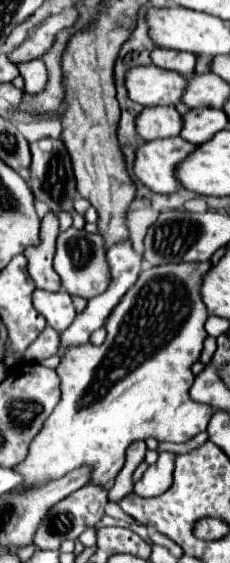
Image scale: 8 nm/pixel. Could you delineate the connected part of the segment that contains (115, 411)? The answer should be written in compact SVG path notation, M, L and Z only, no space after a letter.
M178 263L144 269L108 317L106 341L100 347L92 343L74 347L62 357L56 367L56 373L62 379L62 399L46 419L42 431L34 437L26 461L16 467L16 471L24 475L24 485L60 479L82 465L90 467L90 483L106 485L114 481L122 469L130 443L148 437L170 443L186 443L200 431L206 431L214 409L190 399L190 385L194 383L190 367L198 361L204 339L208 337L204 329L208 309L200 297L202 277L208 269L210 263Z

